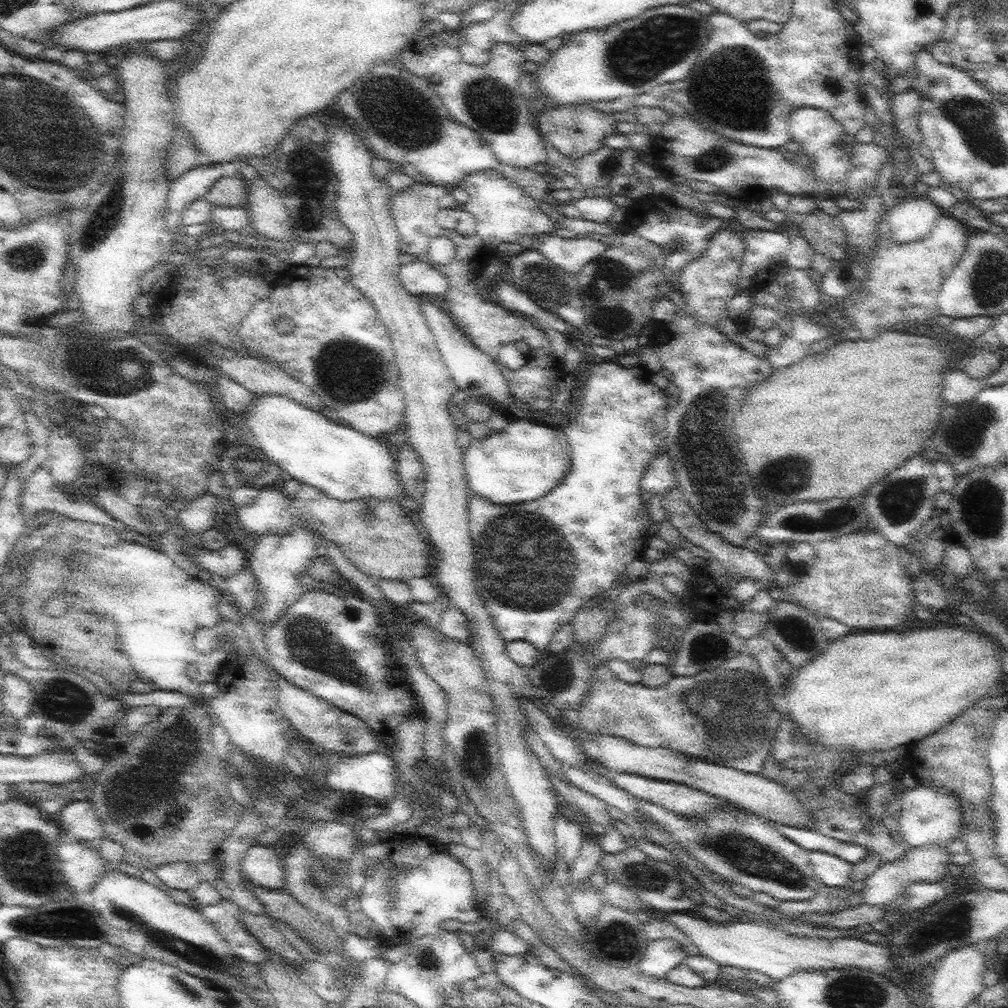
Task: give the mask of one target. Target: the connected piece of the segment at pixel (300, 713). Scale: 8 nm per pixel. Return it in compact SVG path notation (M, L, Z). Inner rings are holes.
M267 671L272 675L275 683L280 687L279 705L282 712L289 718L304 740L310 740L318 752L344 752L345 757L362 756L379 750L380 739L368 728L361 718L340 710L308 690L298 688L288 682L278 671Z

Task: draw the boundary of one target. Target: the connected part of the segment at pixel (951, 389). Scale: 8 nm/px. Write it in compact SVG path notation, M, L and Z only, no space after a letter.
M958 365L946 374L944 380L944 400L950 406L968 405L974 401L978 393L983 390L982 381L968 376L963 368Z

